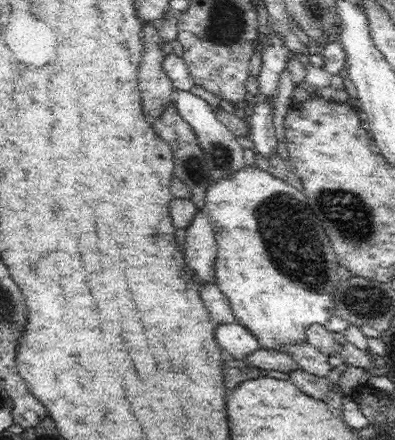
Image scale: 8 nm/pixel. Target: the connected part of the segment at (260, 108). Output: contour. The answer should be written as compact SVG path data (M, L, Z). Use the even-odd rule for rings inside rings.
M258 101L255 106L247 107L247 115L250 117L248 137L253 142L253 151L270 162L273 157L278 157L271 107Z

